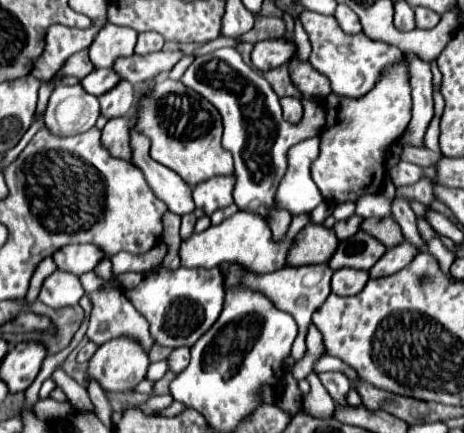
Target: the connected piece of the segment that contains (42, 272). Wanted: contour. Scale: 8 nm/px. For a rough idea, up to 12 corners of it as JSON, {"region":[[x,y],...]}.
{"region":[[52,257],[42,261],[30,281],[28,299],[38,299],[44,279],[58,271]]}

